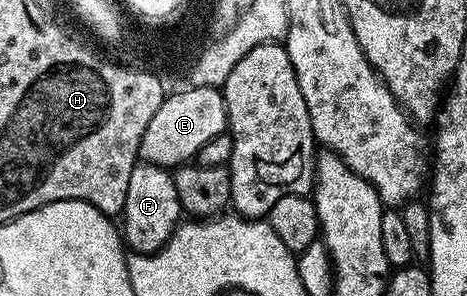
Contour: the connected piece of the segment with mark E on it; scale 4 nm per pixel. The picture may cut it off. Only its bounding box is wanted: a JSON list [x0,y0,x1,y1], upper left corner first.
[140,87,228,169]

